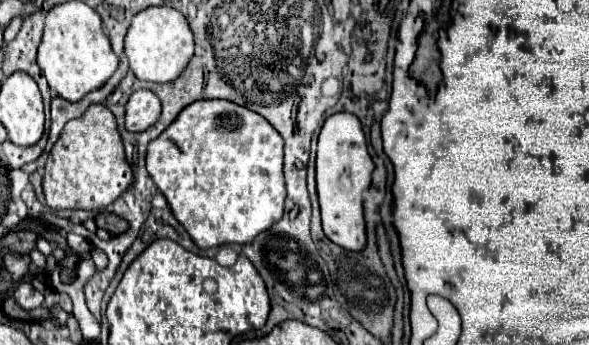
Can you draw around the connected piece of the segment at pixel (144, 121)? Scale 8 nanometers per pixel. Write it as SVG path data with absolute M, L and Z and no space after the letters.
M136 90L126 104L126 128L130 132L144 132L160 118L160 112L160 98L152 90Z

